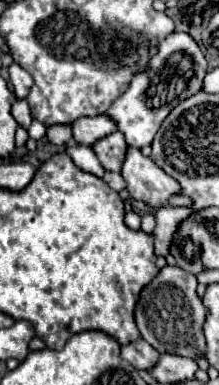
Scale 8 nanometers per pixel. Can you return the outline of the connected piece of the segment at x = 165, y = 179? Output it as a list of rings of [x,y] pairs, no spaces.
[[[128,147],[126,161],[122,165],[122,177],[132,199],[142,201],[154,209],[168,203],[168,197],[178,193],[178,183],[166,175],[152,159],[144,157],[140,149]]]

